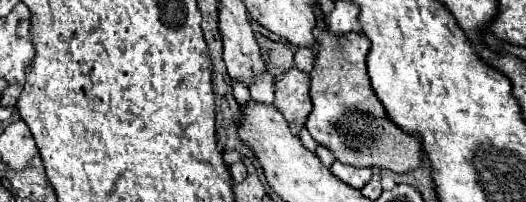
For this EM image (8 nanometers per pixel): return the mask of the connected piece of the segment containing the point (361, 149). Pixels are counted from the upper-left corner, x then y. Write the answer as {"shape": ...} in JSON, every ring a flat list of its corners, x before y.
{"shape":[[325,21,315,27,317,61,311,71,313,109,307,117,311,137,327,147,337,161,353,167,379,167,393,173,409,173,423,165,421,137,399,129,375,95,367,75,367,53,371,43,365,35,329,35]]}

